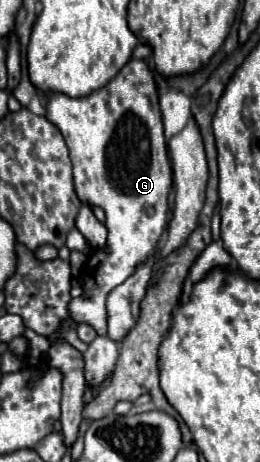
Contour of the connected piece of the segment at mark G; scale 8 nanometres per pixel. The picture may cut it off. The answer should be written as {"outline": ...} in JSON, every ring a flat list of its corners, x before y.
{"outline":[[130,59,108,85,88,97,52,93,46,117,60,129,70,151,78,199,98,205,106,213,108,253,88,257,82,273,82,289,88,299,72,299,68,307,74,321,90,323,98,335,106,335,106,295,124,283,144,257,156,253,168,219,172,165,154,75,146,61]]}

